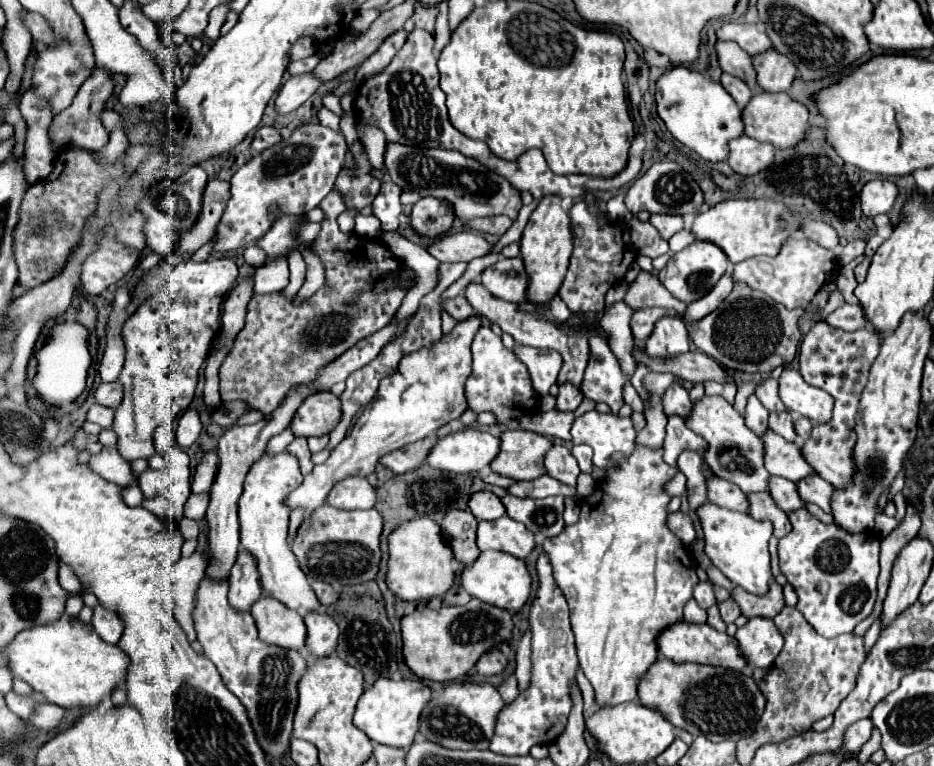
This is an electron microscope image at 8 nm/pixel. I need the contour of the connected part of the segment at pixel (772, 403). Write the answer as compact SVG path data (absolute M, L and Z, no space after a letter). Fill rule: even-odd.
M768 378L762 386L756 386L754 394L758 396L758 400L764 404L764 408L768 412L784 412L786 410L786 406L782 404L782 400L778 396L778 380Z

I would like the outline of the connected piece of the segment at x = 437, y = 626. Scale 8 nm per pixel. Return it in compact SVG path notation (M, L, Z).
M470 600L464 606L414 610L400 620L404 662L420 680L450 682L466 676L484 650L506 642L512 636L512 628L514 624L510 612L476 600Z

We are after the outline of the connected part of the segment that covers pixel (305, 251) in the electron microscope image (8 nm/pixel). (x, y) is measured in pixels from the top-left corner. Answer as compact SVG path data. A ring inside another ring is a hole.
M304 243L299 246L307 266L306 280L294 298L294 304L300 304L304 298L308 298L319 290L325 282L324 266L318 256L314 254L313 243Z

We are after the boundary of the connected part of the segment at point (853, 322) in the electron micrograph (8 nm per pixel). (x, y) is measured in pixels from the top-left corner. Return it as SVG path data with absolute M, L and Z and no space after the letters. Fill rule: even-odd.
M844 304L840 308L836 308L826 322L834 328L846 330L846 332L854 332L860 328L872 328L872 324L868 324L868 318L864 318L864 310L862 306L852 306L852 304Z

